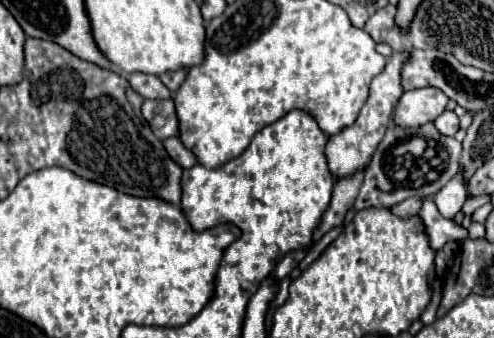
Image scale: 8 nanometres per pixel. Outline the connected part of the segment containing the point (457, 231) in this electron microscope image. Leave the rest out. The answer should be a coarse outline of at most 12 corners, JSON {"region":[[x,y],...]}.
{"region":[[433,199],[417,213],[433,251],[465,241],[467,231],[443,219]]}

